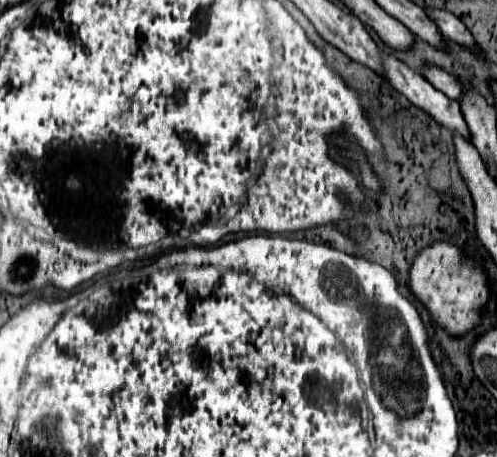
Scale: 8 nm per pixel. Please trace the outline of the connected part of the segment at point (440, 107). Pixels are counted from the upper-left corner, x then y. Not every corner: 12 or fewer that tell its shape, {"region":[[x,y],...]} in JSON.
{"region":[[392,55],[390,85],[438,125],[470,141],[458,101]]}

